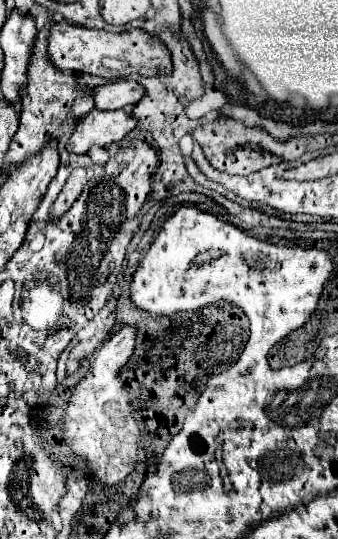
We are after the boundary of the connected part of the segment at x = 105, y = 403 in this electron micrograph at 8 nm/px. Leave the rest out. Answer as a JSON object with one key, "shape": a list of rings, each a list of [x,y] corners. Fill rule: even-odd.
{"shape":[[[124,325],[106,341],[100,351],[94,353],[88,375],[74,387],[70,405],[64,413],[64,441],[72,451],[86,459],[86,467],[106,485],[118,485],[136,463],[136,449],[140,429],[130,411],[128,393],[122,389],[116,373],[128,363],[134,353],[138,331],[132,325]]]}

